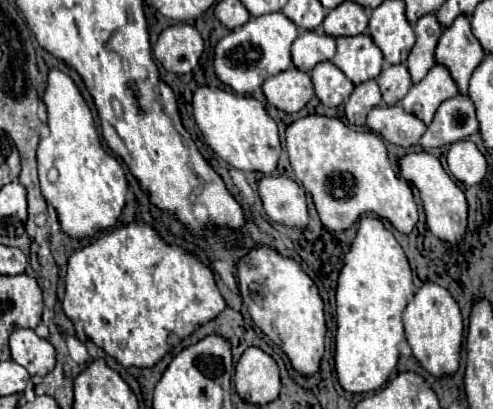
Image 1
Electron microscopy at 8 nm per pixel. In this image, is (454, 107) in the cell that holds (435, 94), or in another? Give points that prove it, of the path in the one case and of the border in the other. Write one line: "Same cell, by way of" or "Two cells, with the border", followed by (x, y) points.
Two cells, with the border (427, 126), (433, 121), (439, 106), (445, 100), (458, 95)

